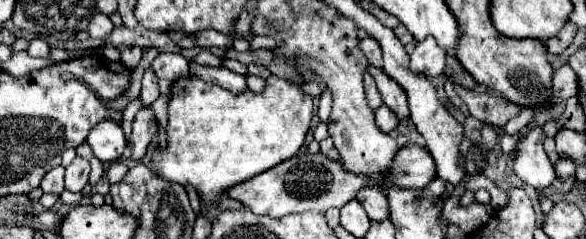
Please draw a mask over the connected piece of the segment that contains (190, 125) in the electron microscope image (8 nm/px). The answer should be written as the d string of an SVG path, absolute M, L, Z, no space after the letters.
M276 75L268 77L262 93L246 89L238 95L196 77L178 79L168 107L168 149L156 149L156 171L168 181L192 183L206 203L216 205L228 187L294 157L310 129L312 109L310 95Z

